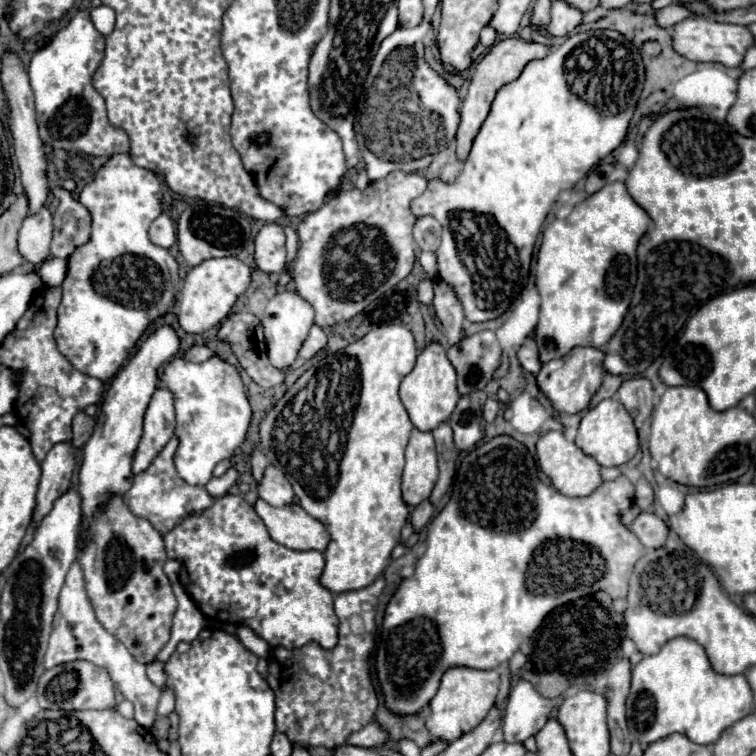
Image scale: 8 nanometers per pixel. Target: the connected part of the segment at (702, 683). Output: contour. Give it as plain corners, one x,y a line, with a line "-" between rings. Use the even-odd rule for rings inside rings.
672,638
664,648
632,666
632,688
626,700
626,718
636,740
652,744
680,732
696,744
712,744
722,730
752,712
752,690
744,674
724,676
712,670
696,640

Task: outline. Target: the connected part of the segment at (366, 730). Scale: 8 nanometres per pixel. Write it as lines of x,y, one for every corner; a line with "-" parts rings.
370,722
368,726
364,726
360,732
354,732
350,738
348,738
348,744
352,746
360,746
360,748
376,748
380,746
382,742
386,742
386,732
376,724
376,722

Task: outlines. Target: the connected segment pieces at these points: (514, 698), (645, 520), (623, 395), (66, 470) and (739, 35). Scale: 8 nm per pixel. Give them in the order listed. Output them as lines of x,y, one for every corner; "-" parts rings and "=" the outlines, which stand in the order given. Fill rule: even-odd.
518,678
510,690
506,710
504,710
504,740
506,742
524,742
534,736
548,720
554,702
540,696
528,684
528,680
=
642,512
636,516
636,520
632,522
630,530
638,536
638,540
648,548
660,548
666,542
668,536
668,526
664,524
662,518
658,518
652,512
=
642,376
628,378
618,388
616,398
630,412
630,416
634,418
636,428
642,428
644,420
650,416
650,412
654,408
654,390
652,390
652,384
646,378
642,378
=
70,440
68,444
56,444
56,448
48,452
42,464
42,478
36,494
36,512
34,512
36,522
40,522
42,516
50,512
52,502
70,488
74,468
76,468
76,448
=
686,18
672,28
672,48
692,62
720,62
724,66
740,66
746,48
750,48
754,36
746,26
712,22
708,18

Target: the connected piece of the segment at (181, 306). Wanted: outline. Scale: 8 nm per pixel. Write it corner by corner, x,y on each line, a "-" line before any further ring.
210,258
194,266
186,278
178,298
178,320
186,332
198,334
218,326
232,310
236,300
250,286
250,268
238,258

